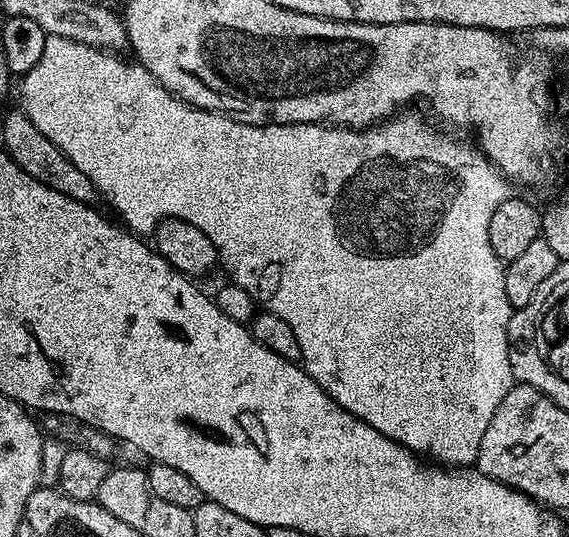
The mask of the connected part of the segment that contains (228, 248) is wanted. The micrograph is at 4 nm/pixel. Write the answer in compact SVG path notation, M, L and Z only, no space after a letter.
M47 35L45 52L41 52L41 60L37 60L37 64L33 64L33 68L29 68L29 72L22 75L21 78L21 82L23 82L23 103L21 103L23 113L29 116L29 120L33 120L33 124L37 124L37 128L41 128L41 132L50 142L57 144L59 151L74 166L81 168L81 172L85 172L85 176L89 176L89 180L93 180L96 195L100 199L104 198L123 217L122 225L131 233L140 236L154 235L155 229L167 218L179 218L183 222L201 228L201 232L205 232L205 236L209 236L209 240L217 248L221 266L224 266L231 273L228 274L230 281L245 288L245 292L249 292L249 296L253 296L256 303L264 311L277 315L281 320L285 320L285 324L289 324L289 328L293 328L293 336L297 336L297 344L301 348L303 369L335 403L341 408L345 408L345 412L349 412L360 418L365 424L377 428L377 432L389 436L394 442L400 442L406 450L411 451L416 456L422 456L432 463L442 464L447 468L470 467L479 457L481 436L485 436L485 428L489 428L489 420L493 420L493 416L497 412L497 404L501 404L501 400L505 400L505 396L513 385L509 371L509 344L507 343L507 329L513 311L509 304L509 296L505 296L505 276L503 275L505 263L497 256L497 252L493 252L493 244L489 244L489 222L493 220L493 212L497 212L497 208L509 197L508 179L504 178L498 166L493 165L487 159L487 155L479 149L478 145L471 143L470 146L467 142L458 142L457 139L450 138L447 134L435 134L434 128L429 123L422 122L415 114L407 114L411 112L400 113L396 117L388 118L387 121L381 122L377 126L369 126L365 130L326 126L317 122L313 124L277 124L276 126L250 126L244 122L234 122L226 114L214 114L212 110L196 110L194 106L182 102L180 98L170 94L138 60L126 62L125 59L126 57L112 54L110 50L98 50L89 44L81 44L77 40L65 40L65 36Z

